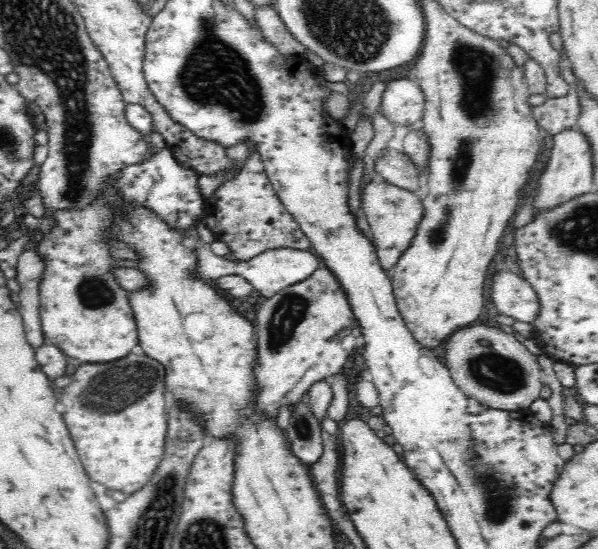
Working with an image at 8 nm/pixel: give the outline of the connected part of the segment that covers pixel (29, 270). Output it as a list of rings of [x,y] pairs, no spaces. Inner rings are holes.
[[[24,249],[18,256],[18,274],[16,280],[22,292],[18,292],[20,306],[22,306],[22,318],[26,328],[26,338],[30,344],[40,346],[44,342],[42,336],[42,324],[38,320],[38,281],[43,269],[39,254],[32,250]]]

